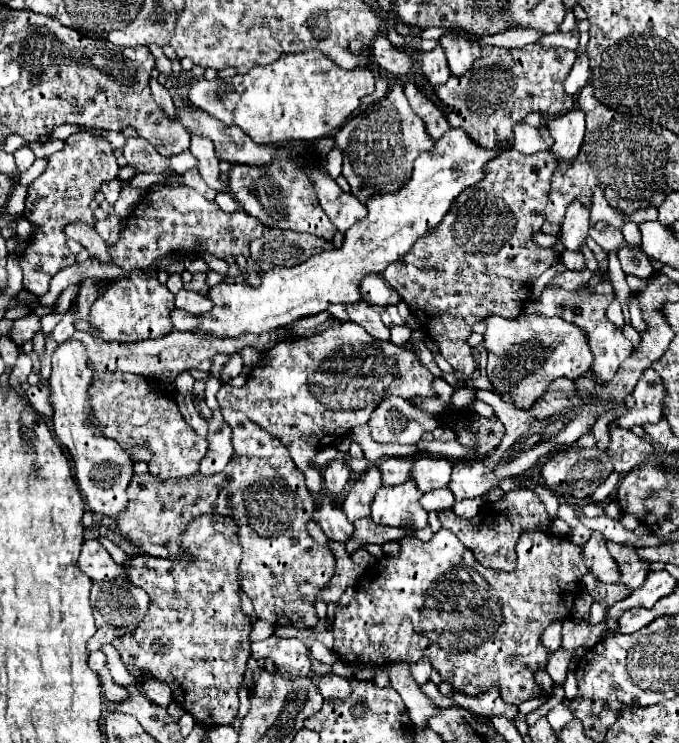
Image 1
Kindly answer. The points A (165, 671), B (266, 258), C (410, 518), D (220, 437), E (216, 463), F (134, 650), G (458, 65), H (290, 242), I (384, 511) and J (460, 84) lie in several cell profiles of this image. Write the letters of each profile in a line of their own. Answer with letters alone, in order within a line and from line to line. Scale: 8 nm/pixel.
A F
B H
C I
D E
G
J

